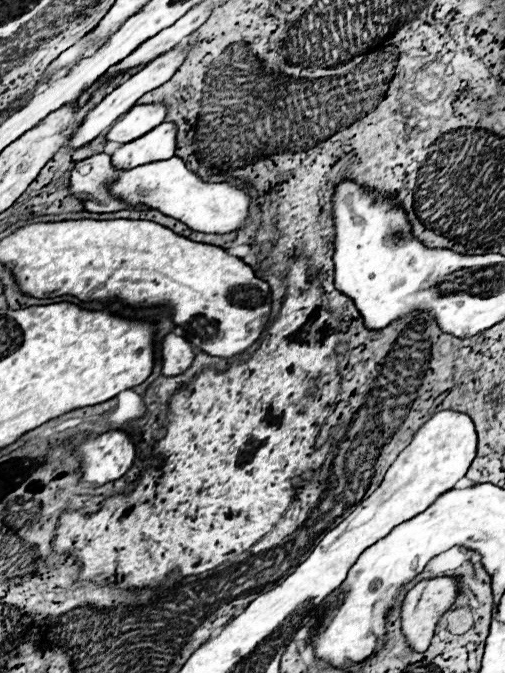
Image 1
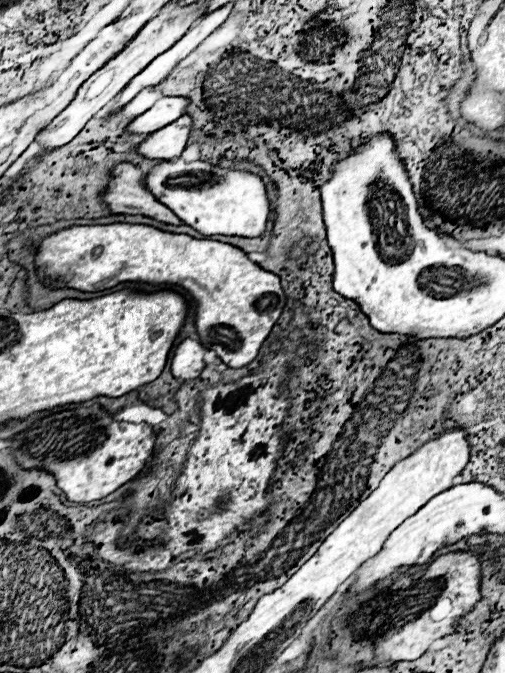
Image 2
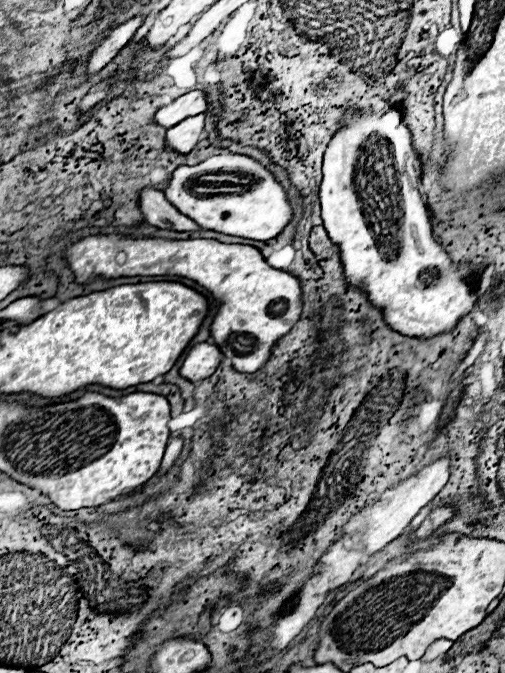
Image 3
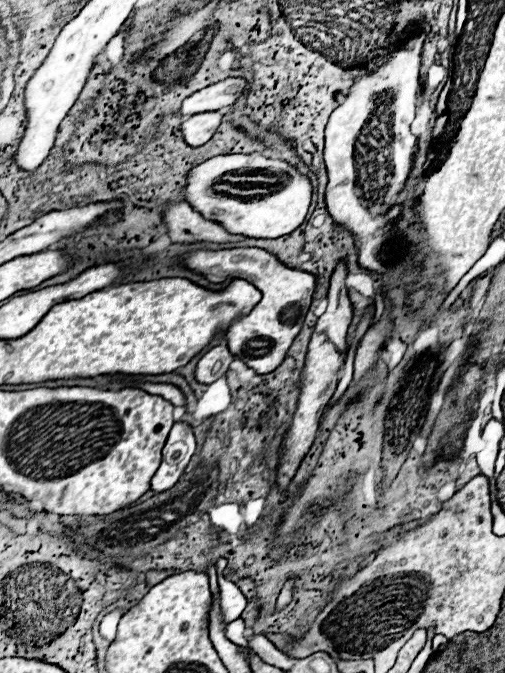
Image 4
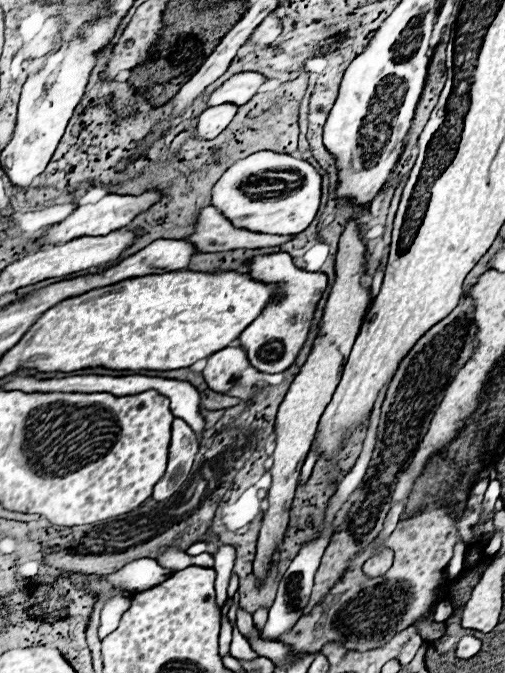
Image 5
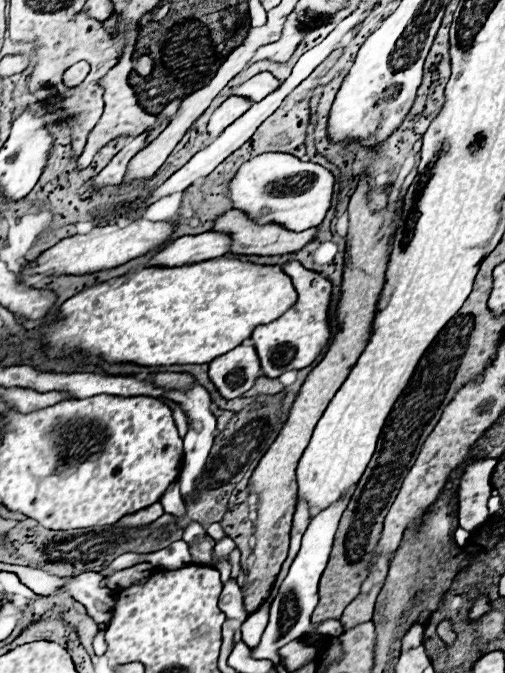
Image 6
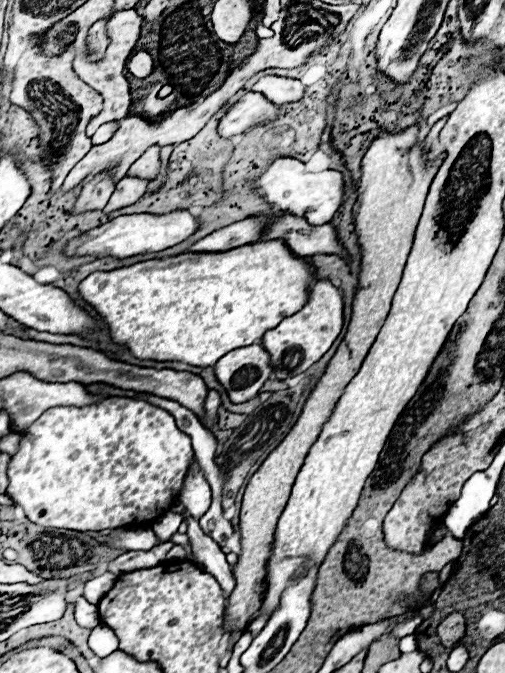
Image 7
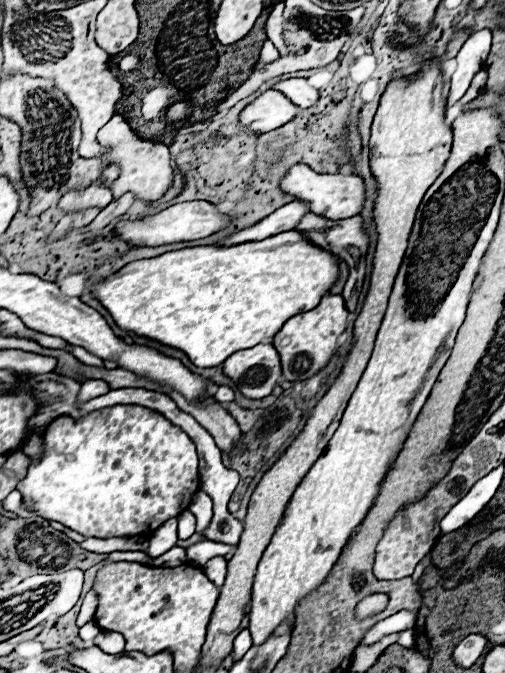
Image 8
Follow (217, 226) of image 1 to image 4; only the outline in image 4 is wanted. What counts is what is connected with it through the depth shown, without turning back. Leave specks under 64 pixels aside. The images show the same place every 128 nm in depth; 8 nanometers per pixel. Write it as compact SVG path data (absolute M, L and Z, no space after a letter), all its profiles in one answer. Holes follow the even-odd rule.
M226 154L226 156L210 158L204 164L190 170L188 184L186 184L186 200L200 214L206 214L206 218L214 218L216 222L222 222L222 226L226 226L230 234L244 234L250 238L274 240L294 232L302 224L300 220L302 216L308 214L310 202L312 202L312 182L308 176L300 174L296 168L292 168L284 160L270 160L270 158L264 158L262 154ZM224 174L238 174L238 176L240 174L274 174L274 176L280 176L282 190L268 196L260 196L260 198L256 196L244 198L244 196L232 196L226 192L216 192L214 184L222 182L220 178Z

